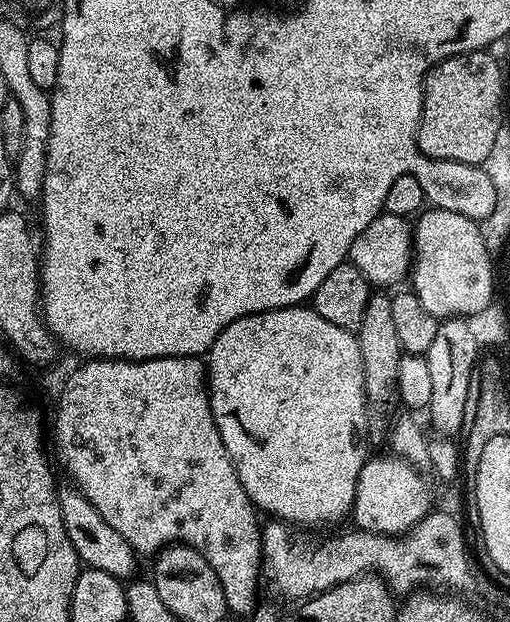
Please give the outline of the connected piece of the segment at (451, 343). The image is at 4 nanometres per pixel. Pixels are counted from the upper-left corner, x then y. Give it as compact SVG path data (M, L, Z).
M449 317L440 324L437 336L426 353L429 363L429 375L433 379L433 399L429 399L425 416L431 420L435 433L440 438L454 438L454 433L464 432L465 397L468 394L469 379L475 368L475 345L471 340L476 334L466 325L463 317Z

